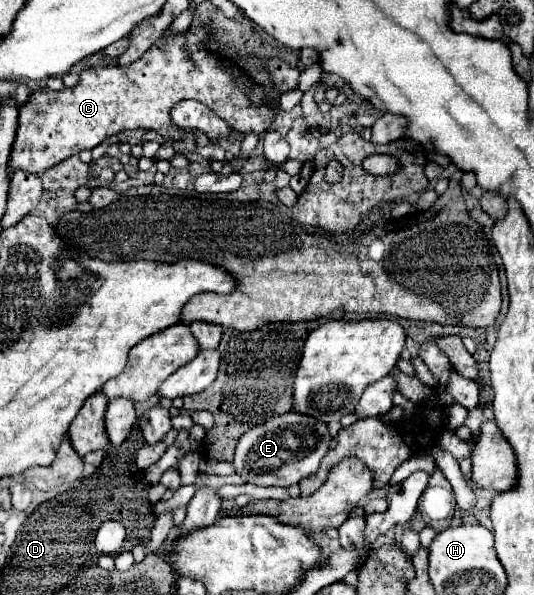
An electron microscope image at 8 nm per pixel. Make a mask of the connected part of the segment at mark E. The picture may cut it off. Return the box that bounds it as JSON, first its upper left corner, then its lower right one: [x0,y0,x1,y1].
[233,413,329,487]

